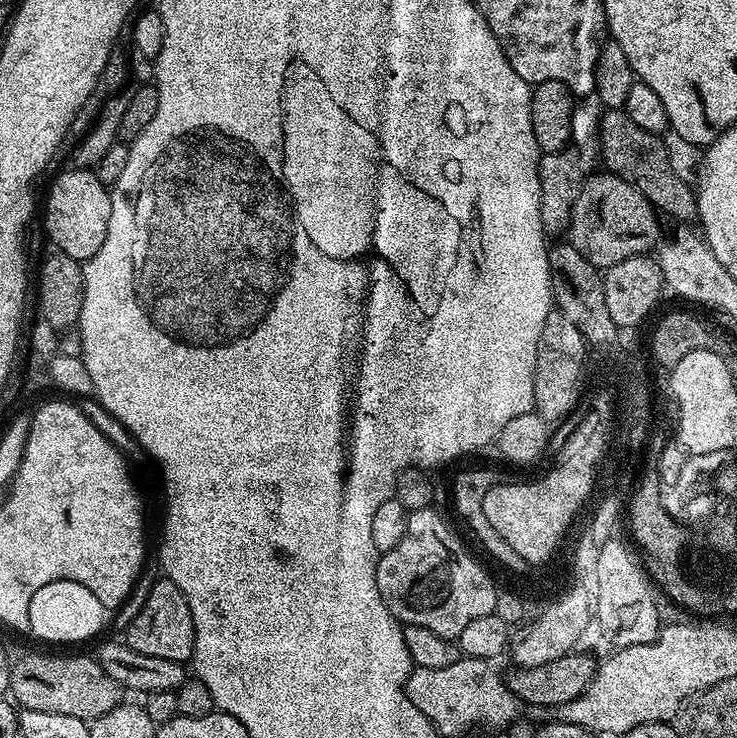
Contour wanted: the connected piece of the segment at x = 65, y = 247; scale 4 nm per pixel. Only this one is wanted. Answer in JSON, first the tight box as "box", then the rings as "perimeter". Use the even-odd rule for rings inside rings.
{"box":[43,166,112,262],"perimeter":[[[75,166],[69,169],[53,182],[48,192],[48,201],[44,204],[43,231],[51,243],[52,240],[56,243],[56,252],[64,252],[70,258],[86,262],[94,258],[94,254],[102,250],[102,242],[106,242],[112,193],[109,185],[97,178],[95,171]]]}

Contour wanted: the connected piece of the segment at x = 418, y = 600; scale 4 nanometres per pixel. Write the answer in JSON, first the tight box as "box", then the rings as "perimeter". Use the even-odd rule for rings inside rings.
{"box":[377,507,498,641],"perimeter":[[[429,507],[409,512],[402,542],[377,559],[378,594],[401,625],[426,626],[442,639],[455,641],[474,618],[495,613],[498,585],[434,511]]]}

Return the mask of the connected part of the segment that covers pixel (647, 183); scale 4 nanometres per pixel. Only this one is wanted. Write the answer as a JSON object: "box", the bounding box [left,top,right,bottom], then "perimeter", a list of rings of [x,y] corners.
{"box":[600,109,700,226],"perimeter":[[[607,109],[603,114],[600,120],[600,148],[605,169],[636,187],[657,211],[676,217],[677,223],[686,226],[697,223],[700,216],[695,189],[675,172],[663,139],[657,133],[635,125],[623,109]]]}

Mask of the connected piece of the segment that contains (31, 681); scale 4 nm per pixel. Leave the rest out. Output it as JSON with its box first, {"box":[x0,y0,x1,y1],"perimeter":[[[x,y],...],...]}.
{"box":[10,652,122,722],"perimeter":[[[36,652],[10,668],[10,696],[20,708],[46,710],[46,714],[70,714],[91,722],[114,710],[122,700],[119,684],[102,670],[99,659],[88,656],[47,656]]]}

